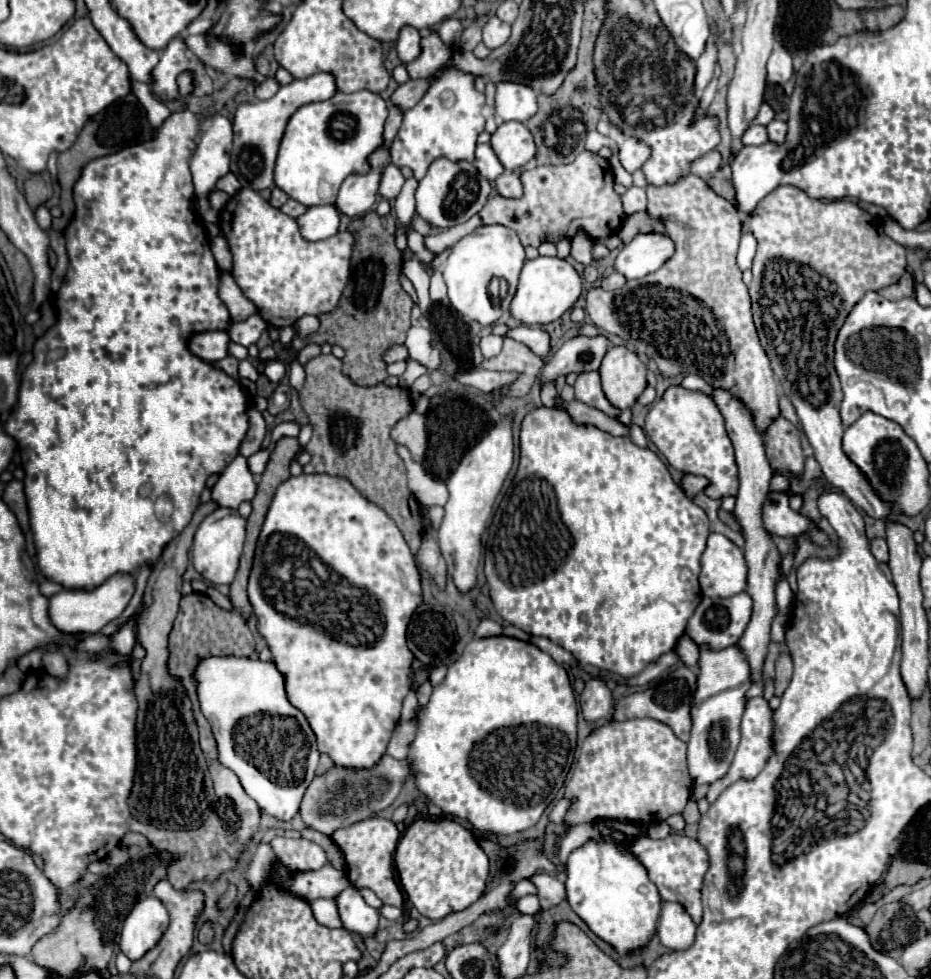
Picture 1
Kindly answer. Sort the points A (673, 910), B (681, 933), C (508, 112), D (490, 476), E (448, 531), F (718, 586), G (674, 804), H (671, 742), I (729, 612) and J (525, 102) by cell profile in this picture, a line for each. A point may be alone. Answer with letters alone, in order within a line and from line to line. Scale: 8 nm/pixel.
A B
C J
D E
F
G H
I

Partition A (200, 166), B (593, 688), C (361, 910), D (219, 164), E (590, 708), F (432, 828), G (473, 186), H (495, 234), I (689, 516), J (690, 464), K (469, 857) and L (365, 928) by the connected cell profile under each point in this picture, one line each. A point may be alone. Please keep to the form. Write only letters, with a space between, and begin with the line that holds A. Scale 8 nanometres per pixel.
A D
B E
C L
F K
G
H
I
J

